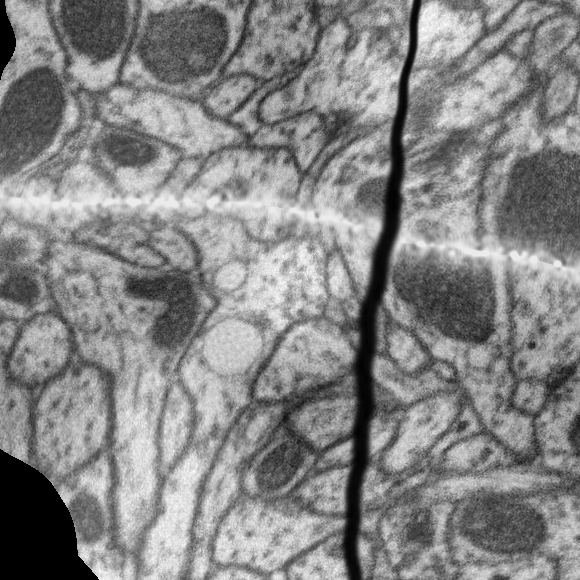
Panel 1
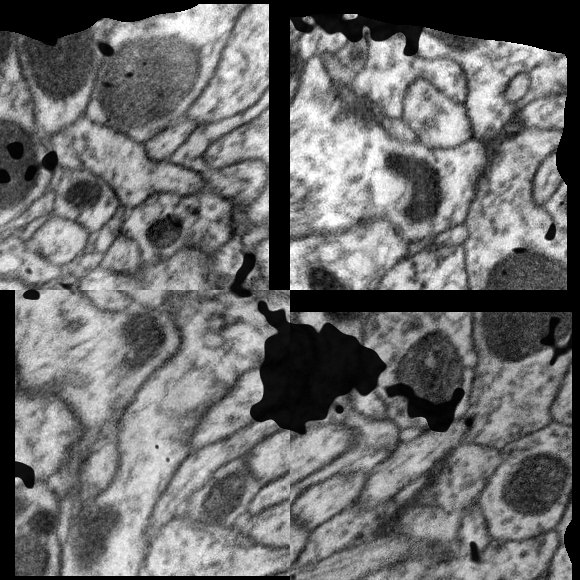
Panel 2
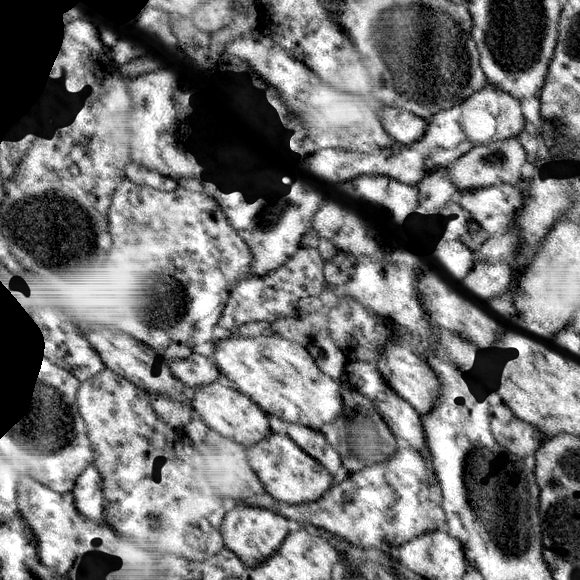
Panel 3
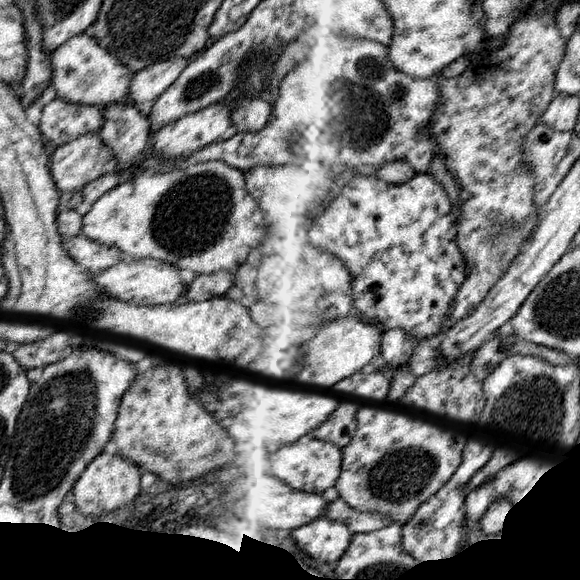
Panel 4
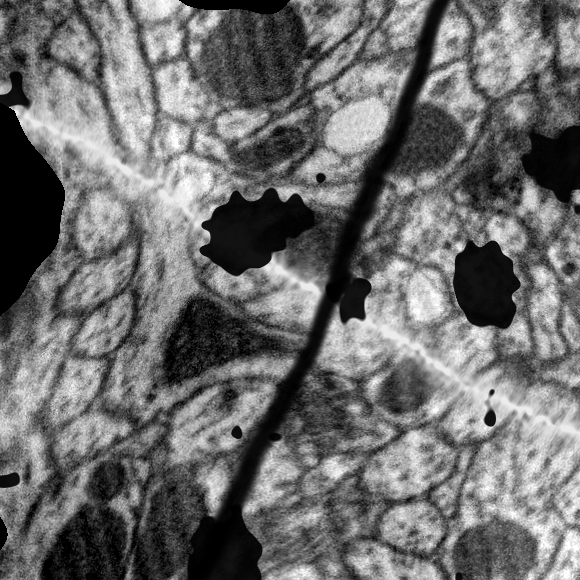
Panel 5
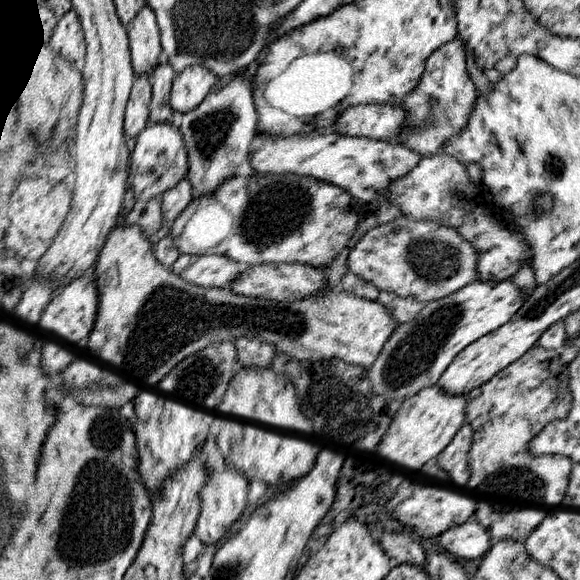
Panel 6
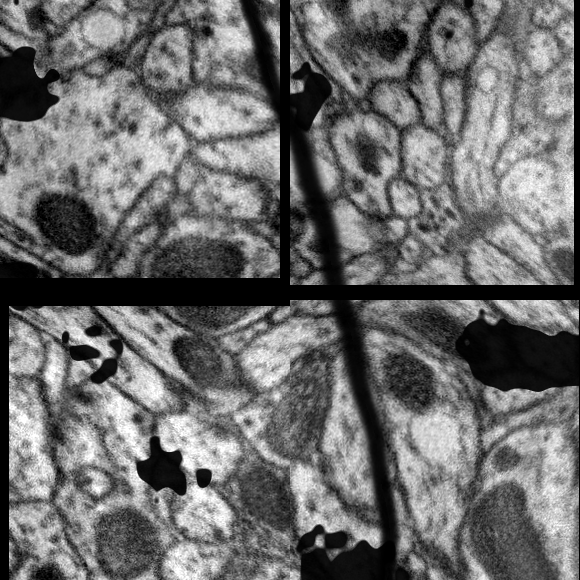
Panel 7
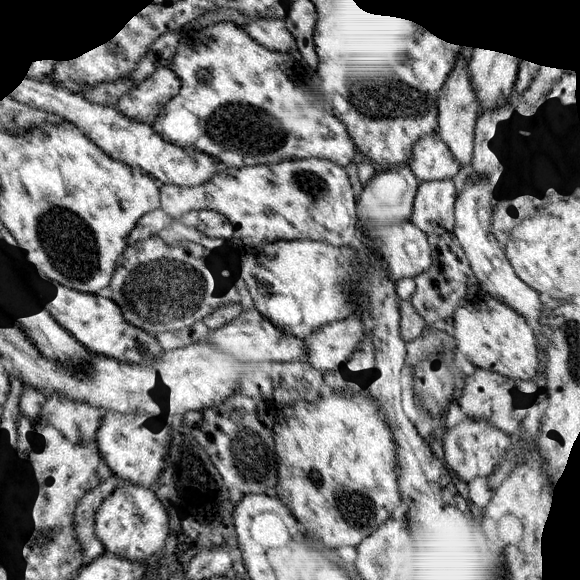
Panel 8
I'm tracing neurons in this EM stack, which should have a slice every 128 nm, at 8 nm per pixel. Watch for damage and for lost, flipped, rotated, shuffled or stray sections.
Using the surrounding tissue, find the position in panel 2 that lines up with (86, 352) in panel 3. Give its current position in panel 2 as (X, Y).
(492, 424)

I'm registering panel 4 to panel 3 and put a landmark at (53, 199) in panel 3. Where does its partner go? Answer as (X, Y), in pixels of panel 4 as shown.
(512, 196)

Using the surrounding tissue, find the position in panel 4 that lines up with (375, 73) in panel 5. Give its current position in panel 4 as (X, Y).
(275, 29)

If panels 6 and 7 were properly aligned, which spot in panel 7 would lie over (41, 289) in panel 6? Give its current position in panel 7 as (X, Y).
(537, 265)

